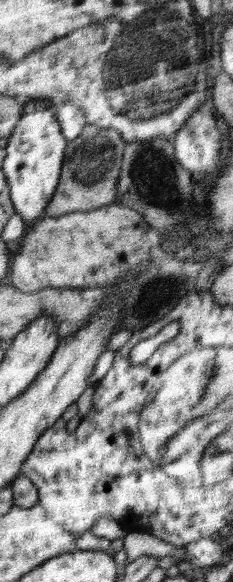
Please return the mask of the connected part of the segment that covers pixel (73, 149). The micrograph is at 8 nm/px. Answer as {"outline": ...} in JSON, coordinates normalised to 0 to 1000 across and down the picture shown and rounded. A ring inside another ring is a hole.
{"outline":[[[412,211],[369,213],[326,241],[288,244],[258,311],[223,344],[189,361],[189,371],[245,373],[489,349],[536,254],[541,244],[494,220],[446,222]]]}

